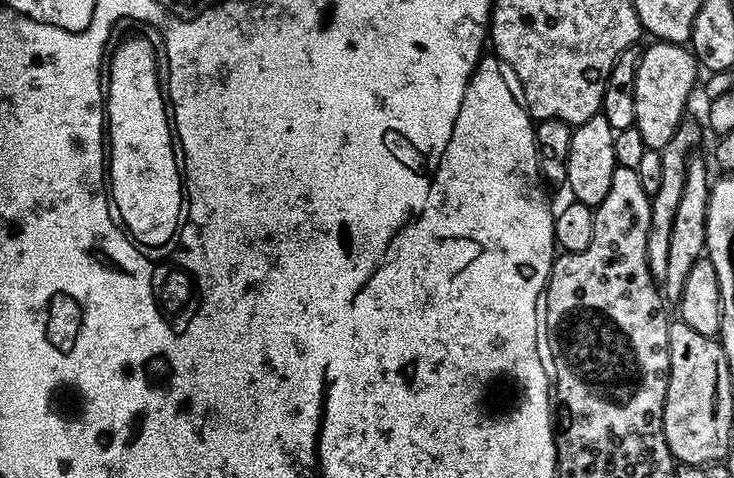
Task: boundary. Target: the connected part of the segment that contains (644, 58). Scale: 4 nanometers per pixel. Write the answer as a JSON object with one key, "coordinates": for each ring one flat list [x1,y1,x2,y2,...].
{"coordinates":[[656,40,641,51,634,78,635,128,642,134,645,149,663,150,674,134,685,123,684,107,692,96,696,84,698,65,695,56,683,44]]}

